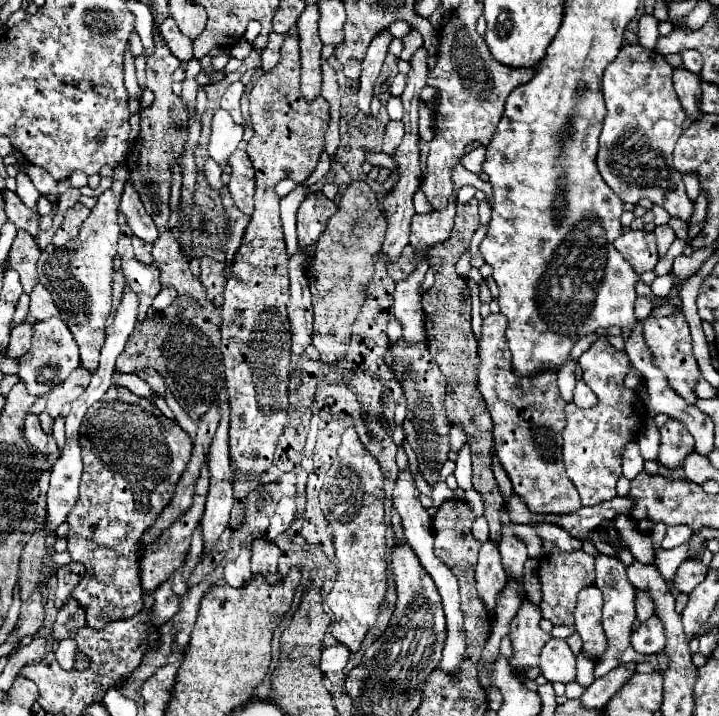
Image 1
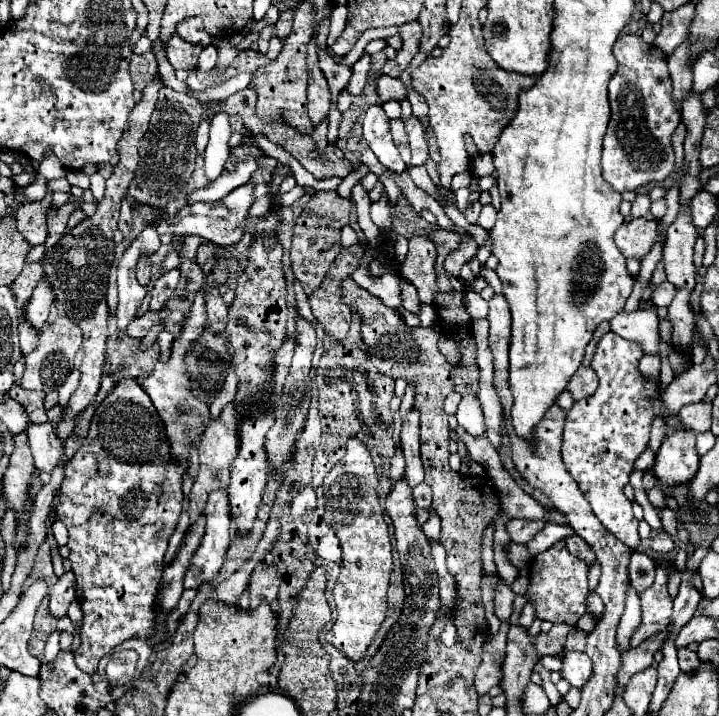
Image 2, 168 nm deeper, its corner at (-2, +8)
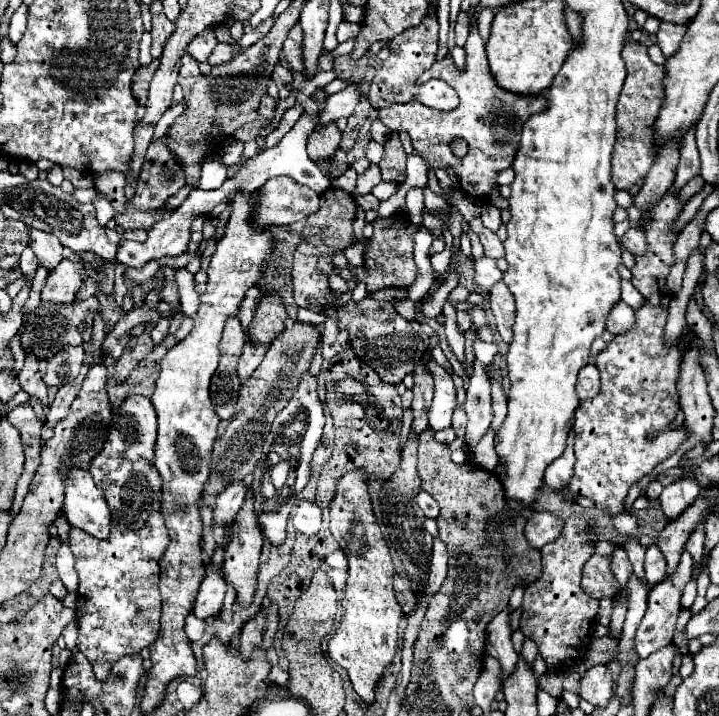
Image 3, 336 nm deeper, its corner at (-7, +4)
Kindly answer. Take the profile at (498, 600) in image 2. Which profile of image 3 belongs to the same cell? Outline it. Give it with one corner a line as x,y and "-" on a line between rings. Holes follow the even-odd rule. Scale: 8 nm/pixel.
505,607
489,625
487,625
487,653
499,659
503,667
503,679
515,669
517,653
511,643
511,609

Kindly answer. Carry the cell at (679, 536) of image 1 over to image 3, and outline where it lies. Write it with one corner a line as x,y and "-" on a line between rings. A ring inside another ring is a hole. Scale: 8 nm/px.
649,545
647,557
645,557
645,577
647,577
647,589
651,589
659,579
665,577
667,561
657,545

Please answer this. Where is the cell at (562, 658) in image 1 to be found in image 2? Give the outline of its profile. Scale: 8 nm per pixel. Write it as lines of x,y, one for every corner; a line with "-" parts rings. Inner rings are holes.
564,651
564,667
562,677
570,681
572,687
582,687
592,671
592,659
586,653
578,651

